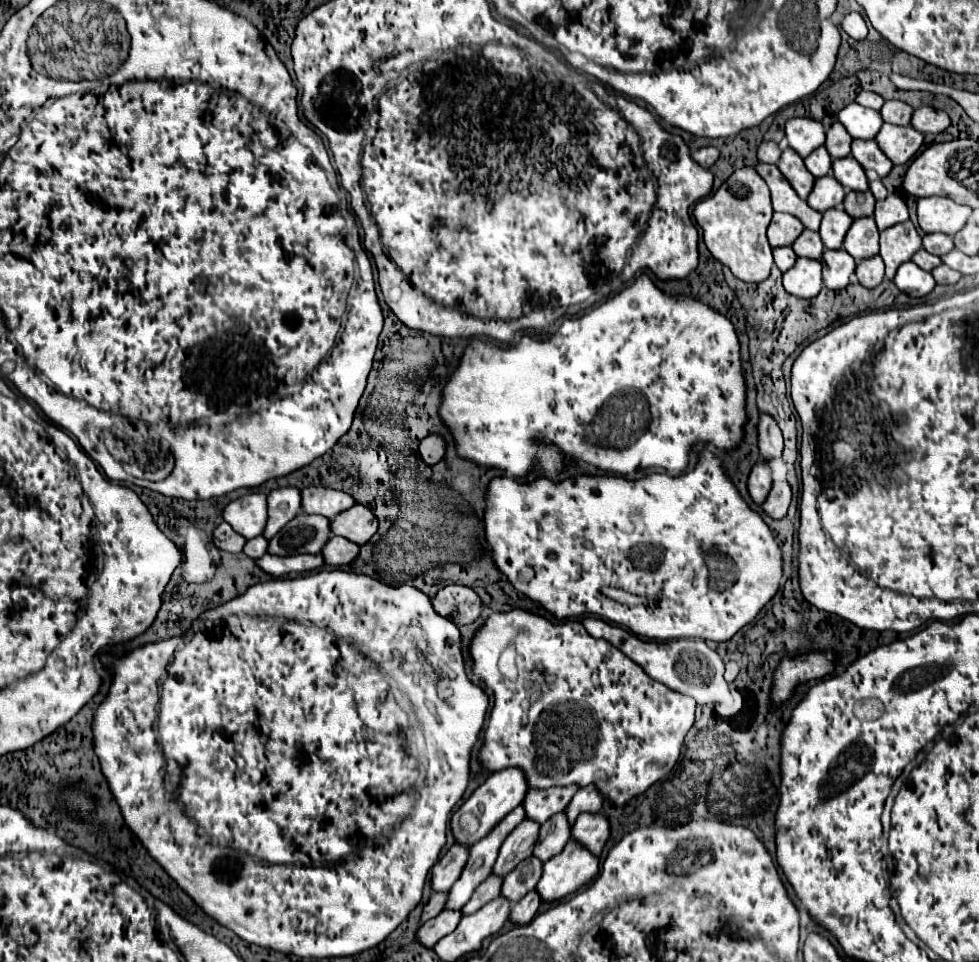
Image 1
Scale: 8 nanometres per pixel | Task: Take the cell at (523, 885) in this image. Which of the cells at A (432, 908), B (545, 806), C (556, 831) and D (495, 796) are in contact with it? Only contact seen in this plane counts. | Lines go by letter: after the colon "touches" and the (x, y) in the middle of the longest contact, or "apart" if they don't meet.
A: apart
B: apart
C: touches (537, 859)
D: apart

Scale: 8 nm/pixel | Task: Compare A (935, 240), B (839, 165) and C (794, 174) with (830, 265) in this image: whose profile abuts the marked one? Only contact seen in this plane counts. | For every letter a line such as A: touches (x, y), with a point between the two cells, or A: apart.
A: apart
B: apart
C: apart

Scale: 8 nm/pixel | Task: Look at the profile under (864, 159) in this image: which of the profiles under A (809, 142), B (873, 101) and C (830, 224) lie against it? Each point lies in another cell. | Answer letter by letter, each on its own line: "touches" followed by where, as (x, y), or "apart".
A: apart
B: apart
C: apart

